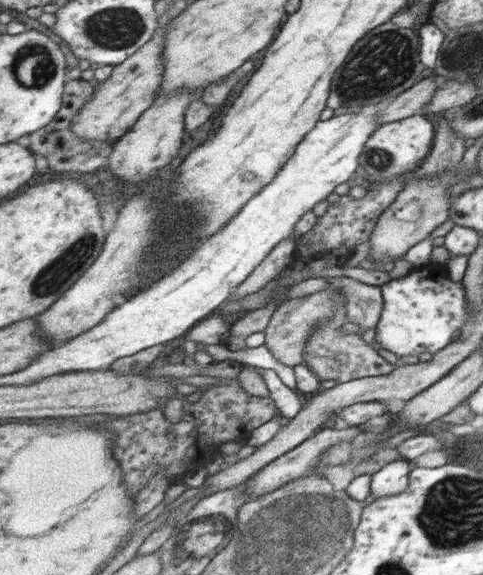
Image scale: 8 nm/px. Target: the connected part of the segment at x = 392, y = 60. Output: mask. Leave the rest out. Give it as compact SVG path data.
M390 20L373 28L373 31L356 43L344 66L337 71L336 78L332 82L328 107L334 110L353 105L365 107L391 102L430 73L421 59L421 50L420 35L411 29L397 27Z

